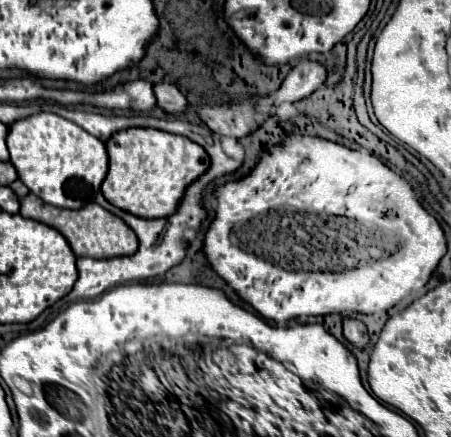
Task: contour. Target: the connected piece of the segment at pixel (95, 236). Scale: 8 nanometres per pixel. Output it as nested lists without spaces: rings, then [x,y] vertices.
[[[28,194],[22,198],[20,214],[24,218],[32,218],[32,220],[38,220],[38,222],[44,222],[44,224],[56,228],[68,240],[68,244],[76,256],[112,258],[112,256],[134,254],[138,250],[138,238],[132,232],[132,228],[128,228],[118,216],[114,216],[112,212],[104,210],[98,204],[88,204],[88,206],[82,206],[80,210],[64,210],[64,208],[48,206],[34,194]]]

